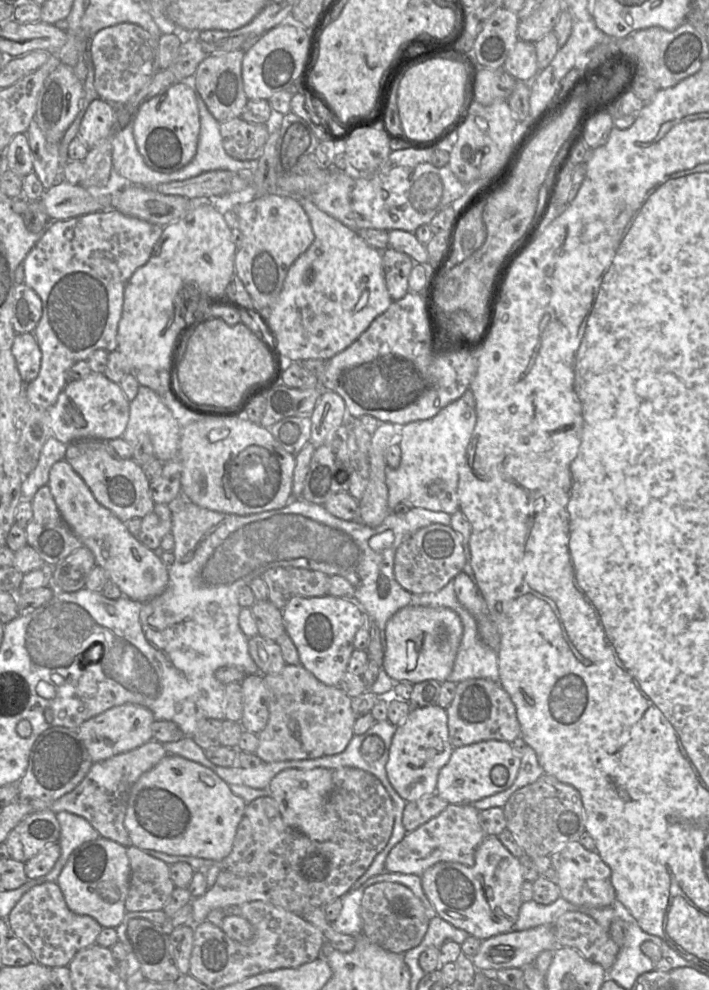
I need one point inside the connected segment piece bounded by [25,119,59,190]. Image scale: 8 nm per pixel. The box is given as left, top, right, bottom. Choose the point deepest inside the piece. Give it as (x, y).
(45, 155)

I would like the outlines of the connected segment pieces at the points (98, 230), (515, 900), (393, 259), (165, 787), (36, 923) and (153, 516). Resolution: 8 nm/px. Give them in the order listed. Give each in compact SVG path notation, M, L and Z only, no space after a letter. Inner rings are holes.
M106 209L95 213L73 217L67 220L53 222L53 224L44 232L40 240L27 254L22 263L24 267L24 284L32 288L40 297L43 309L42 317L33 332L42 353L41 367L37 378L25 385L25 394L34 406L47 411L56 403L59 394L68 383L67 373L76 362L80 360L87 361L90 355L97 349L105 349L108 352L117 350L117 330L123 311L125 286L133 273L149 260L153 247L163 232L163 227L164 226L124 215L116 209Z
M486 836L474 853L474 864L439 862L421 874L424 893L438 916L470 936L483 941L510 932L516 923L521 904L521 859L501 843L497 836Z
M392 247L381 252L388 292L393 301L399 300L409 292L408 278L415 262L406 253Z
M167 754L134 784L124 826L131 845L141 850L221 862L233 848L236 831L247 804L209 768Z
M44 882L29 889L7 917L11 935L25 943L34 955L34 962L48 968L66 967L82 949L96 943L103 927L88 915L72 912L56 882Z
M155 503L152 511L142 518L138 540L147 548L156 550L171 528L172 513L168 504Z

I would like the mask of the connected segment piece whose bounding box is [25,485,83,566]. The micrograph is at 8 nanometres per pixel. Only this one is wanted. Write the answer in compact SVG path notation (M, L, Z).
M47 485L36 492L31 504L33 517L25 528L27 545L35 549L46 564L55 566L83 546L61 516Z

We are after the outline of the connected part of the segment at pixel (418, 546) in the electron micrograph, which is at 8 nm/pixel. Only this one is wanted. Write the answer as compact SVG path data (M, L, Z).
M431 524L420 528L399 545L394 558L394 576L412 594L432 593L464 572L465 562L462 537L450 525Z

